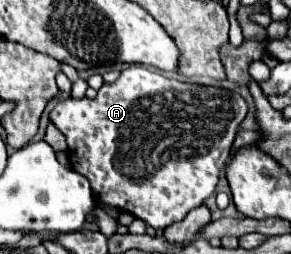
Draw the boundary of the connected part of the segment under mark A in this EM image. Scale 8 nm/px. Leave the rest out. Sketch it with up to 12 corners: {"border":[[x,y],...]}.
{"border":[[127,67],[51,121],[71,167],[165,229],[215,191],[241,95]]}

